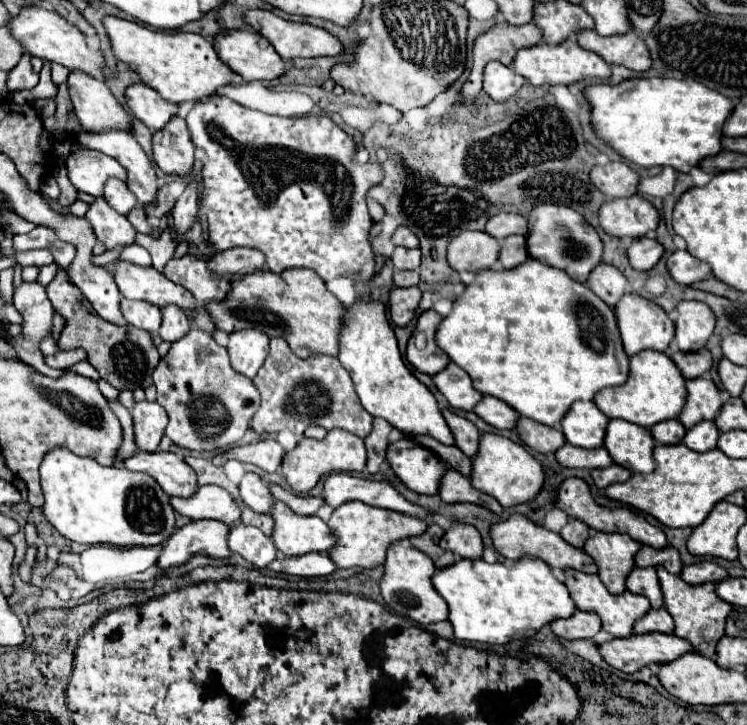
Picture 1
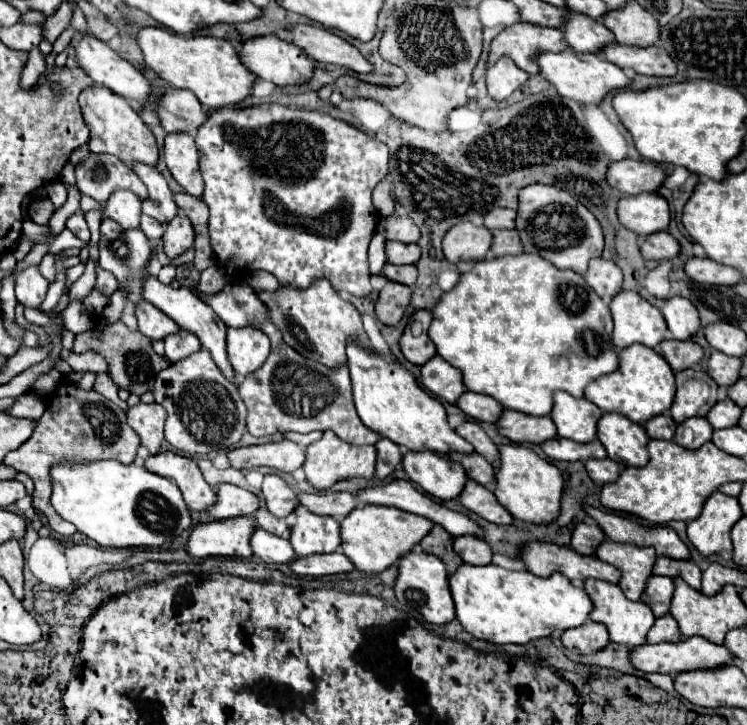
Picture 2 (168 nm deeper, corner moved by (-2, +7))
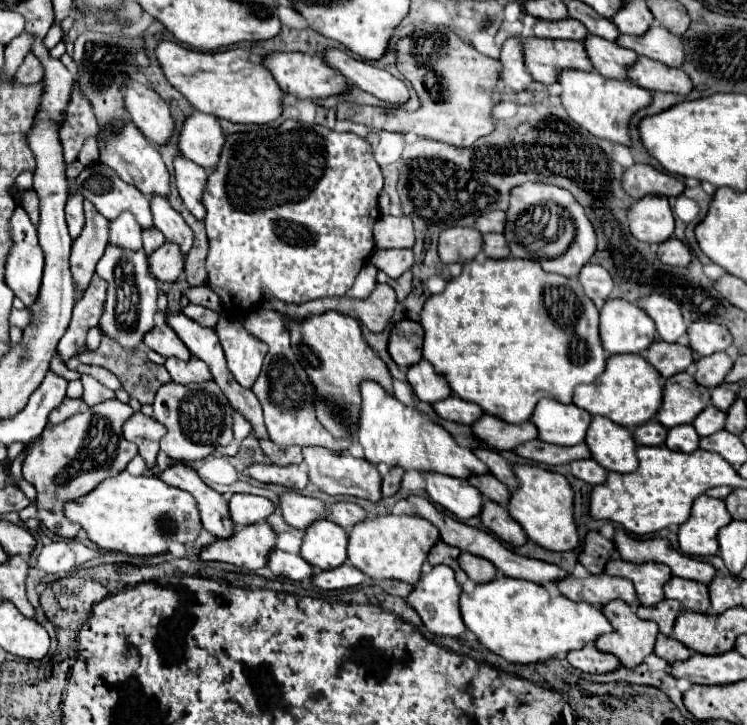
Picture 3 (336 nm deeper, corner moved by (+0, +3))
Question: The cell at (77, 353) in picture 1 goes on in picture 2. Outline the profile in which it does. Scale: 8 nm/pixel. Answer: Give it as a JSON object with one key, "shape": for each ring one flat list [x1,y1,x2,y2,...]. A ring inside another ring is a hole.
{"shape":[[61,350,61,358,75,370,85,370,85,372,107,372,107,362,101,354,97,354,95,350,87,350,83,354,75,354,73,350]]}

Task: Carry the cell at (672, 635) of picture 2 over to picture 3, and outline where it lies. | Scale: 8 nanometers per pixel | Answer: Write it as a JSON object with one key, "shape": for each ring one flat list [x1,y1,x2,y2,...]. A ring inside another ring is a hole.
{"shape":[[659,634,657,642,655,642,655,654,659,658,663,658,667,664,673,664,673,662,687,660,691,656,691,650,685,648,681,642,677,642,673,638,665,638,663,634]]}

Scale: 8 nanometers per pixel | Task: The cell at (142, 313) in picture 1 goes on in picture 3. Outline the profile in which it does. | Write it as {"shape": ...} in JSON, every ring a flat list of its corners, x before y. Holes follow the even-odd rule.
{"shape":[[155,326,147,336,145,336,145,344,147,348,155,350,157,354,161,354,163,358,179,358,179,360,189,360,191,352,187,350,187,346,179,340,179,336,171,330,171,326]]}

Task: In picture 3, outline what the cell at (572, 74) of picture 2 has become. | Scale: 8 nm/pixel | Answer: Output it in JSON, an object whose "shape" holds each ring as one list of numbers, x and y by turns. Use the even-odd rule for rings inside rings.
{"shape":[[579,70,561,72,559,84,563,88,563,94,561,94,563,106,575,124,579,124,581,128,591,132,595,138,609,140,609,142,623,144,623,146,631,146,631,136,629,136,631,116,637,110,649,106,653,100,649,90,643,90,641,86,637,86,629,80,627,82,609,80,601,74,597,74,595,70,593,72,579,72]]}

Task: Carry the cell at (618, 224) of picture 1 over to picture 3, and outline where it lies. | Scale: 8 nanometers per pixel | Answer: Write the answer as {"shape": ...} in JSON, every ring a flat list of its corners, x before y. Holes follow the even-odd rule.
{"shape":[[645,196,629,208,631,234,647,244,661,244,673,236,675,218,665,196]]}

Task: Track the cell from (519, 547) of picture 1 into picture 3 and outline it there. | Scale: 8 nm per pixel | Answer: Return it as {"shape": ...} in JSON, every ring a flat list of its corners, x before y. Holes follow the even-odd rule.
{"shape":[[601,574,601,578,589,576,587,580,575,580,573,576,569,576,565,578,565,582,557,582,557,588,573,602,587,602,599,608,603,608,611,600,623,600,625,604,639,602,633,582,607,574]]}

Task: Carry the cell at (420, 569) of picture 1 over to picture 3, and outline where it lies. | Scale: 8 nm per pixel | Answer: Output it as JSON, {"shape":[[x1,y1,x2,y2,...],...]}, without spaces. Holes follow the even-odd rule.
{"shape":[[433,566,433,570,429,574,421,576,421,582,417,582,415,590,409,594,407,602,417,610,417,614,421,616,423,624,427,626,429,632,437,634,437,636,453,636,459,638,465,632,465,624,459,612,459,596,461,596,461,586,455,580,453,570,449,570,449,566]]}

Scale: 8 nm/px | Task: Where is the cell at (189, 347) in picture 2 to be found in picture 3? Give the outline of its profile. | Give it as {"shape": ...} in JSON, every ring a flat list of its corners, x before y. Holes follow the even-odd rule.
{"shape":[[167,358,165,368,169,370,173,382,183,384,183,386,185,384,201,384,201,382,211,380,209,368,197,358,191,358,189,362,181,362,179,358]]}

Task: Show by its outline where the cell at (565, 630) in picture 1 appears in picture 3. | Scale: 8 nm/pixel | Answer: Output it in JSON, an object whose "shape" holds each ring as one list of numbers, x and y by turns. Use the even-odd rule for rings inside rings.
{"shape":[[585,646,585,650,575,650,567,654,567,662,587,674,607,674,617,670,621,664,613,654,601,654,595,646]]}

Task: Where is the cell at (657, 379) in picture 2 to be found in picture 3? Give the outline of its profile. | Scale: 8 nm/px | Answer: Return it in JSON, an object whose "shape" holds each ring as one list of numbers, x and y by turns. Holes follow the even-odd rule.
{"shape":[[617,354,607,358,601,378,597,378,591,384,577,386,577,390,573,392,573,402,593,416,595,414,607,416,609,420,623,428,635,428,655,418,661,406,661,394,663,394,661,376,653,370,653,366,649,366,649,362,645,362,643,356]]}

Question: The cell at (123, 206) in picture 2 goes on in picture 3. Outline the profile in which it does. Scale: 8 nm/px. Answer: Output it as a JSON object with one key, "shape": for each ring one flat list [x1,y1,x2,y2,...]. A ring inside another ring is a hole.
{"shape":[[121,214,117,222,111,222,109,230,109,244,133,252,141,250,141,226,137,226,137,220,131,214]]}

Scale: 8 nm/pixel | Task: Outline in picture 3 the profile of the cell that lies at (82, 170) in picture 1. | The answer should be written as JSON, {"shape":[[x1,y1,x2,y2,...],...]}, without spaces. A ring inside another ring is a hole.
{"shape":[[97,162,87,166,77,178,75,178,79,190,83,192,83,196,87,200,91,200,95,204,95,208,107,218,107,220,117,220,117,216,121,212,131,212,135,216,135,220,139,222,141,228,153,228,153,216,151,216,151,208,149,208,149,198,145,194,141,194,135,186,129,186,127,182,123,182,121,178,117,178,117,172,111,170,109,166]]}

